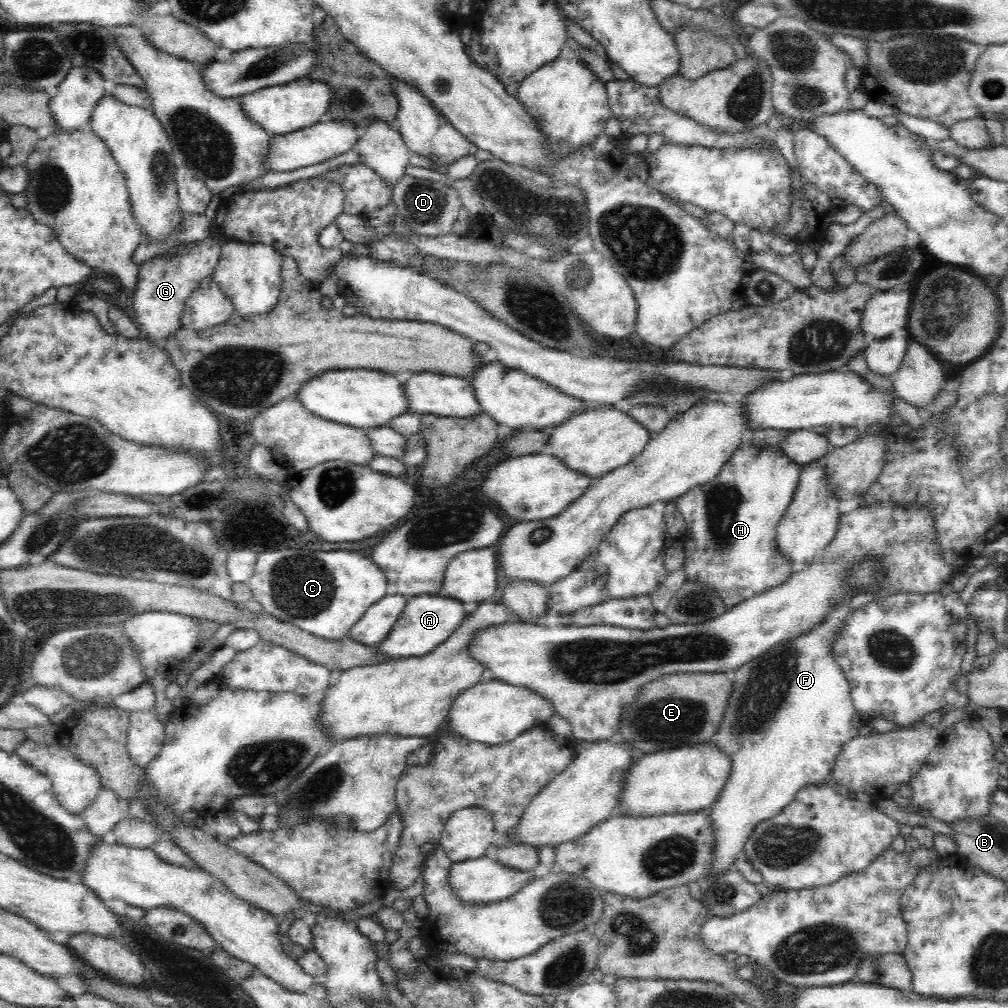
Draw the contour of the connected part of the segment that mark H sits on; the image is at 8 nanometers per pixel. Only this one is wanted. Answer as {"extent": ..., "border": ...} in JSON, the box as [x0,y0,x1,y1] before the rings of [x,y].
{"extent":[674,440,802,606],"border":[[[742,440],[742,444],[732,452],[732,456],[728,458],[727,462],[724,462],[720,472],[714,476],[714,478],[708,479],[708,482],[700,484],[700,486],[692,486],[690,490],[686,490],[684,494],[678,496],[674,502],[674,507],[680,511],[682,519],[684,519],[685,532],[682,534],[685,561],[684,569],[687,579],[704,580],[708,582],[714,589],[720,592],[720,596],[723,598],[724,604],[734,606],[755,597],[758,594],[762,594],[774,586],[778,586],[792,574],[792,566],[788,565],[788,561],[784,560],[782,553],[776,548],[776,528],[779,525],[780,519],[784,516],[787,508],[791,505],[798,488],[800,477],[802,472],[802,465],[798,462],[794,462],[788,455],[777,446],[756,446],[751,442]]]}

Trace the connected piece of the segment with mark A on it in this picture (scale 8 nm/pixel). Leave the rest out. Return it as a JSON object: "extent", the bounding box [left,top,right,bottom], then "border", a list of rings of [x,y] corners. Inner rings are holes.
{"extent":[379,593,469,659],"border":[[[439,593],[410,597],[403,615],[394,625],[390,636],[379,644],[379,650],[396,659],[424,656],[440,646],[440,643],[443,643],[469,614],[464,602]]]}

